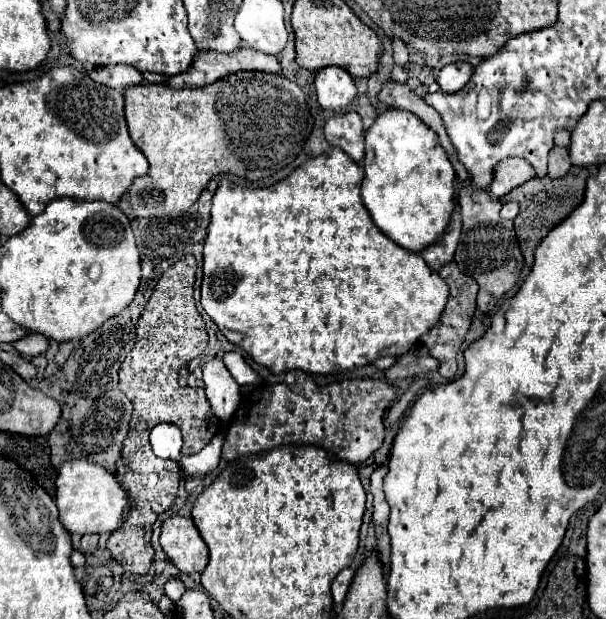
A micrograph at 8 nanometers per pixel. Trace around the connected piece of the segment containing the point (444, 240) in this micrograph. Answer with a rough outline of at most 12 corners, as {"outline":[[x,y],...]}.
{"outline":[[459,193],[443,237],[421,251],[429,269],[453,261],[461,235]]}

